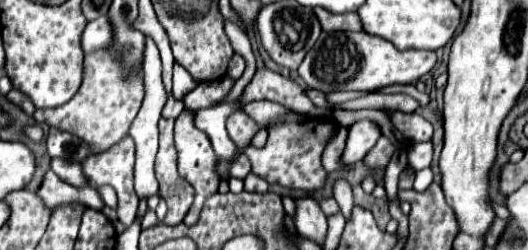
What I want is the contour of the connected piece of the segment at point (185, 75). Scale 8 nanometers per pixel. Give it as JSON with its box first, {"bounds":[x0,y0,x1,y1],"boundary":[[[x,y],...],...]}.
{"bounds":[172,63,198,101],"boundary":[[[178,63],[174,65],[174,85],[172,85],[172,95],[174,95],[174,99],[178,99],[178,101],[182,101],[192,89],[196,89],[198,87],[198,81],[184,69],[184,67],[180,67]]]}

